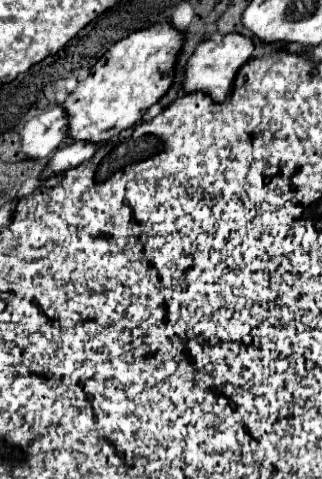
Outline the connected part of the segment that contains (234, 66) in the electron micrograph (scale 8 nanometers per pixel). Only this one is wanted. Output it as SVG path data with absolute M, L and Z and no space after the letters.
M224 34L210 40L204 40L196 46L192 56L188 58L184 66L184 78L182 78L182 90L186 94L192 92L204 92L212 98L212 102L224 102L230 94L230 84L240 68L240 64L248 62L250 54L254 52L254 42L240 34Z

